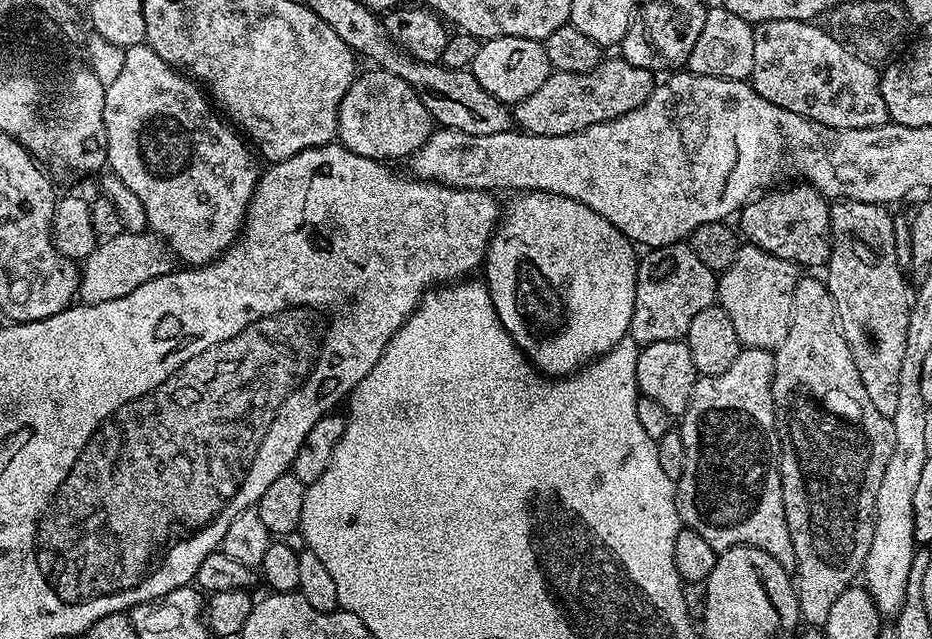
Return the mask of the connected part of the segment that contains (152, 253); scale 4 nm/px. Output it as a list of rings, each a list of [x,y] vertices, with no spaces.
[[[125,231],[118,234],[118,238],[99,241],[96,249],[83,261],[78,296],[86,304],[110,302],[114,298],[130,294],[130,290],[138,290],[142,282],[150,282],[162,274],[173,271],[173,268],[170,249],[159,236],[149,234],[147,231],[142,233]]]

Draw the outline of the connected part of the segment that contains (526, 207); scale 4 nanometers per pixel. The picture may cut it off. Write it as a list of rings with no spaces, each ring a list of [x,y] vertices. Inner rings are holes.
[[[522,192],[511,197],[513,200],[503,205],[502,215],[488,243],[488,253],[484,256],[482,279],[488,285],[488,293],[492,299],[494,310],[510,338],[524,352],[525,358],[531,362],[537,372],[549,377],[559,378],[579,372],[586,364],[592,363],[597,356],[604,356],[616,347],[617,342],[628,336],[628,327],[634,314],[634,294],[636,293],[637,249],[613,224],[606,222],[602,214],[590,210],[582,202],[574,198],[566,198],[549,192]]]

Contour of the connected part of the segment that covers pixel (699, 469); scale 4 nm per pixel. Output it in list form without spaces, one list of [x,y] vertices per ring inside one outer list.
[[[744,348],[738,358],[734,358],[726,374],[700,376],[697,379],[694,394],[690,394],[690,406],[678,424],[682,446],[686,446],[686,470],[682,470],[682,478],[675,481],[676,508],[683,527],[702,534],[716,553],[735,548],[737,544],[749,544],[751,548],[766,550],[766,554],[770,554],[782,567],[791,569],[796,559],[782,502],[776,407],[772,401],[775,361],[772,352],[761,348]]]

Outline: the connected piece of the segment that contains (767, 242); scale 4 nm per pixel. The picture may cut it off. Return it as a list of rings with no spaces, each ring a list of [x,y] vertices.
[[[806,182],[776,186],[748,201],[738,213],[738,232],[763,252],[788,260],[804,270],[823,269],[832,254],[829,201]]]

